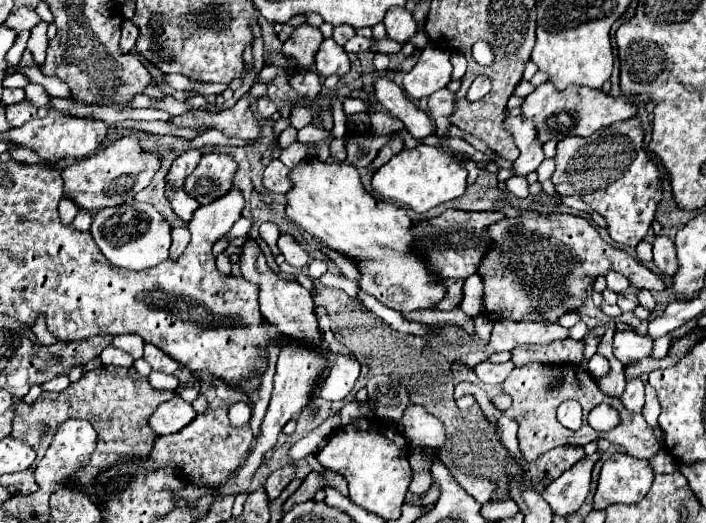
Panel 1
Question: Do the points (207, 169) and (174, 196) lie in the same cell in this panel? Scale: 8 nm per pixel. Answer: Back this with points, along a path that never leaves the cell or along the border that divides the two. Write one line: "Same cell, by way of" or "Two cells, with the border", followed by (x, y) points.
Two cells, with the border (183, 188), (193, 199), (196, 199), (198, 201), (199, 205)

